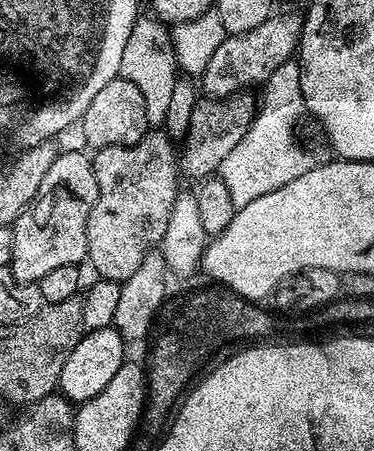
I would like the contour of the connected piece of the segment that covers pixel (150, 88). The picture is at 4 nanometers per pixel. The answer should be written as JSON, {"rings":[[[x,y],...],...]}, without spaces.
{"rings":[[[139,18],[128,34],[128,46],[120,58],[119,77],[128,82],[136,82],[140,94],[144,94],[144,110],[148,110],[151,122],[158,122],[168,110],[168,98],[172,98],[172,86],[179,79],[180,69],[174,58],[174,44],[170,40],[171,29],[157,18]]]}

